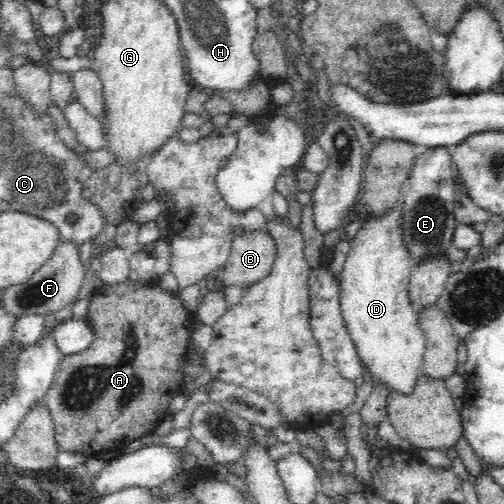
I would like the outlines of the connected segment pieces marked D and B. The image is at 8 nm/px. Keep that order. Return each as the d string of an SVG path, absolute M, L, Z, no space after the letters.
M397 205L386 215L373 218L370 215L356 236L349 240L350 248L341 272L340 304L348 334L352 337L357 359L362 366L372 374L376 382L389 391L400 395L408 395L414 391L418 378L418 368L423 364L425 354L425 334L419 323L418 312L437 304L441 292L444 290L446 280L452 274L448 258L426 258L418 264L413 272L409 271L409 253L401 238L401 211Z
M265 229L260 231L248 231L243 230L242 235L237 235L234 240L232 240L230 254L228 260L223 265L222 272L222 284L226 287L234 286L234 284L245 283L246 285L253 285L259 282L265 276L270 274L273 267L273 262L277 257L277 246L274 237L268 233Z

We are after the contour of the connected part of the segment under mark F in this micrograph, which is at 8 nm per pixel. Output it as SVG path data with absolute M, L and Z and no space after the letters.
M60 240L59 246L52 252L47 263L40 266L26 282L4 289L1 297L4 310L15 317L23 317L28 314L44 316L44 314L62 310L66 304L74 302L84 282L84 275L87 273L78 253L76 247L68 240Z

